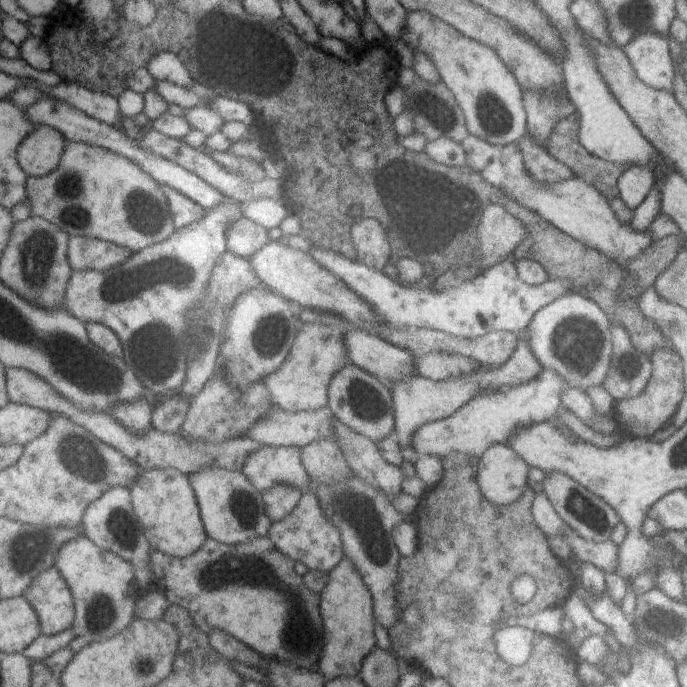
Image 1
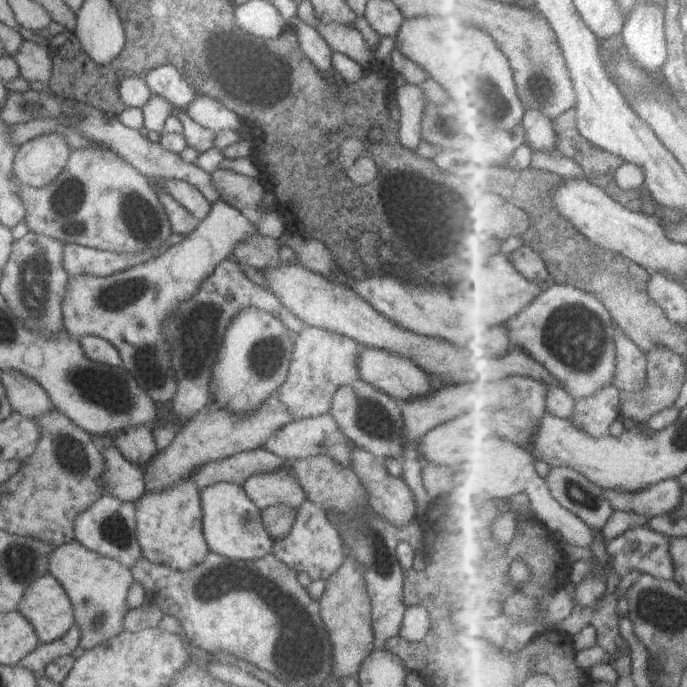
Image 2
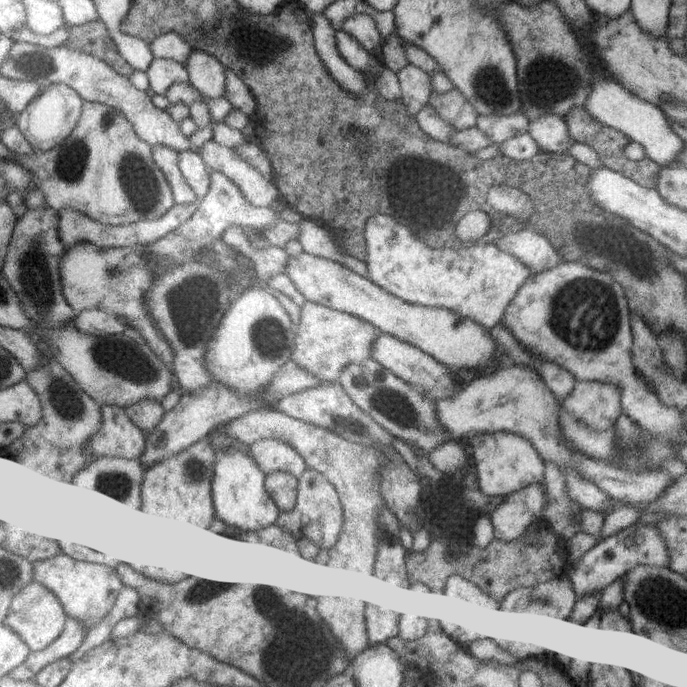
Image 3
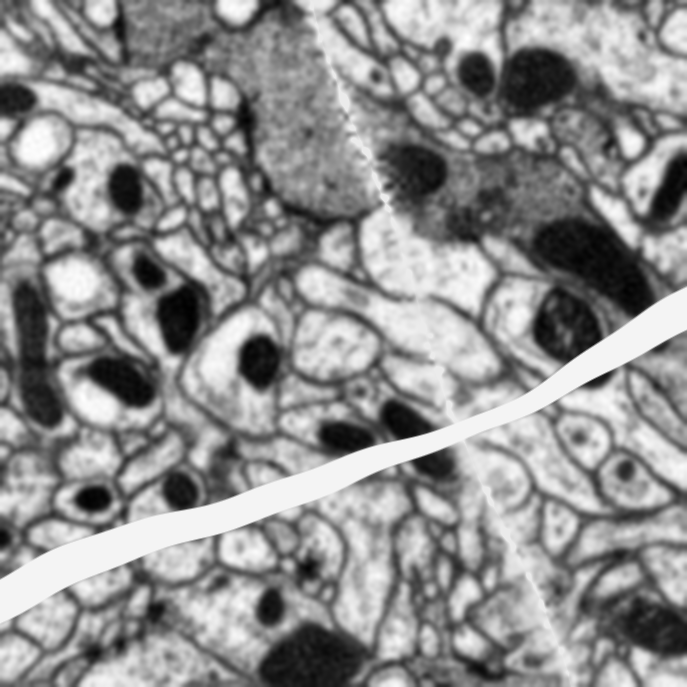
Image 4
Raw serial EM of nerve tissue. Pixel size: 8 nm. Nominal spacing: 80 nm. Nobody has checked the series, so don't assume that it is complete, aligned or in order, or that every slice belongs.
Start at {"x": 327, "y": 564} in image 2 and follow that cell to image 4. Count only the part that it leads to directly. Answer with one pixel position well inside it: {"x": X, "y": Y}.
{"x": 321, "y": 554}

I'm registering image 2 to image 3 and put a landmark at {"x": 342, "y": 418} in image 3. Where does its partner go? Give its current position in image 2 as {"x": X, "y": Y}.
{"x": 337, "y": 449}

